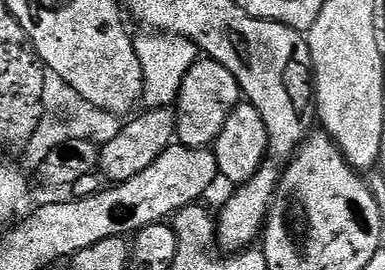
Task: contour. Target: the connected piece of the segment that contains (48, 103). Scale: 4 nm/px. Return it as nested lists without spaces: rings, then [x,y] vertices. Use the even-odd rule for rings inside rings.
[[[45,66],[44,87],[42,87],[43,115],[40,117],[38,127],[35,128],[32,139],[24,148],[24,161],[36,171],[48,157],[55,141],[90,141],[99,145],[112,141],[113,137],[119,135],[122,123],[121,120],[106,110],[100,109],[90,101],[84,100],[76,89],[70,85],[51,67]]]

